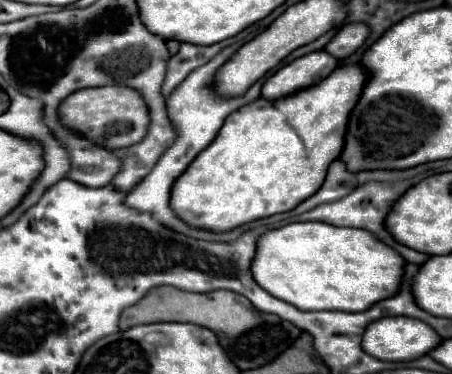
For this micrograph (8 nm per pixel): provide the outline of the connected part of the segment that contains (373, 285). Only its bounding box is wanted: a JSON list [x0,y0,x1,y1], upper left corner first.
[251,222,403,312]

